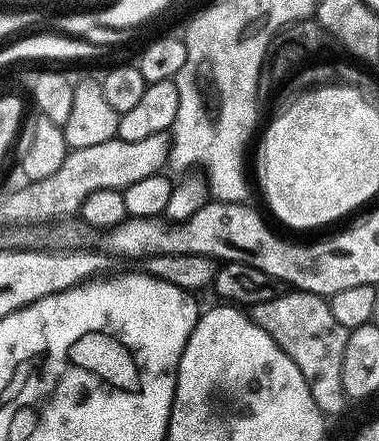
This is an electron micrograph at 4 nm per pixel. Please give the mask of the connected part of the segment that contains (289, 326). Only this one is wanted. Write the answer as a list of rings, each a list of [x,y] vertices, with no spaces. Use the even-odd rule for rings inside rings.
[[[296,289],[286,293],[275,298],[272,304],[253,307],[254,322],[264,328],[264,332],[268,332],[274,343],[300,368],[312,392],[312,400],[316,400],[323,415],[338,414],[348,405],[342,390],[342,365],[350,331],[334,319],[329,301],[323,295]]]

